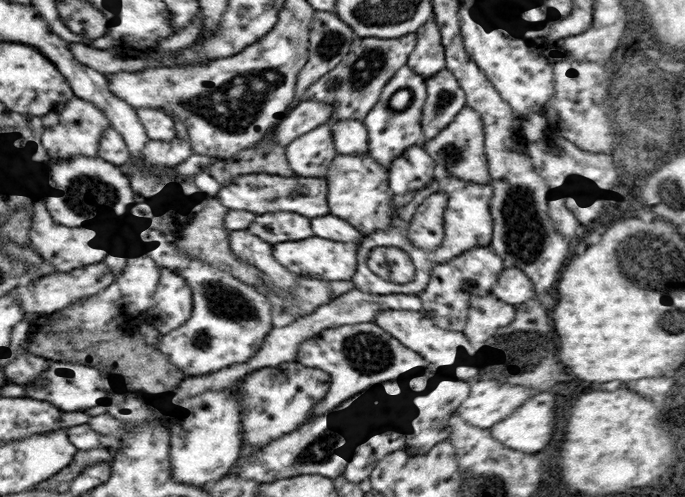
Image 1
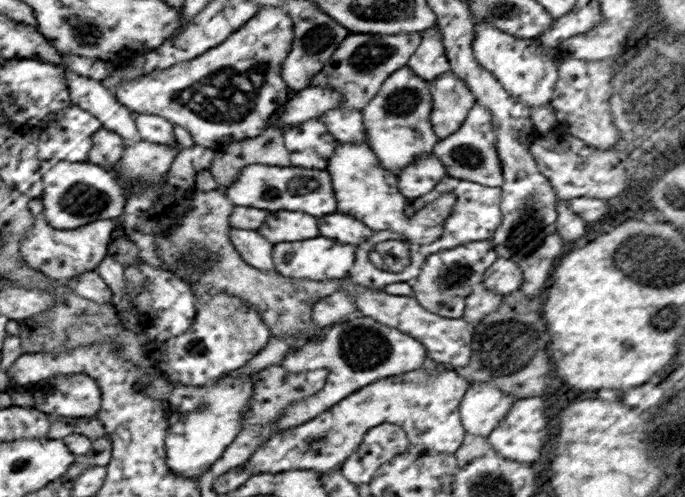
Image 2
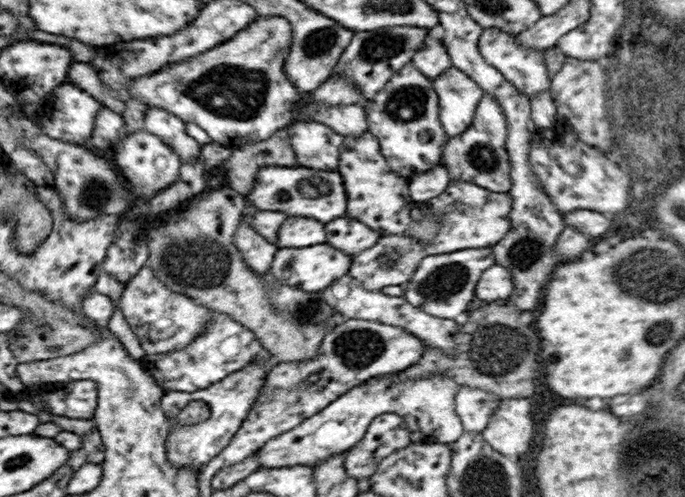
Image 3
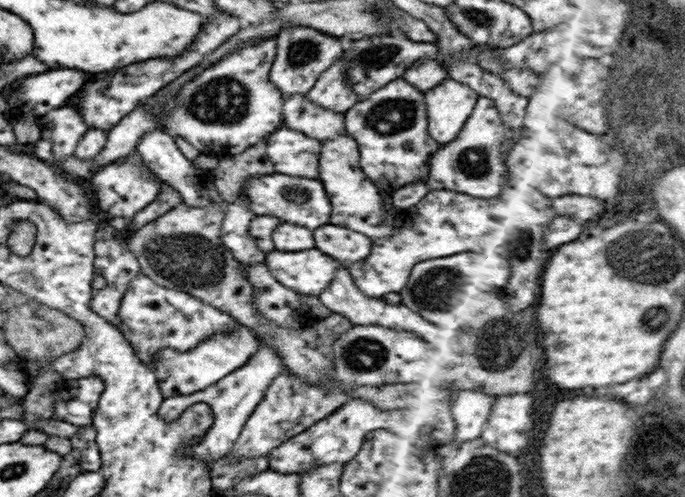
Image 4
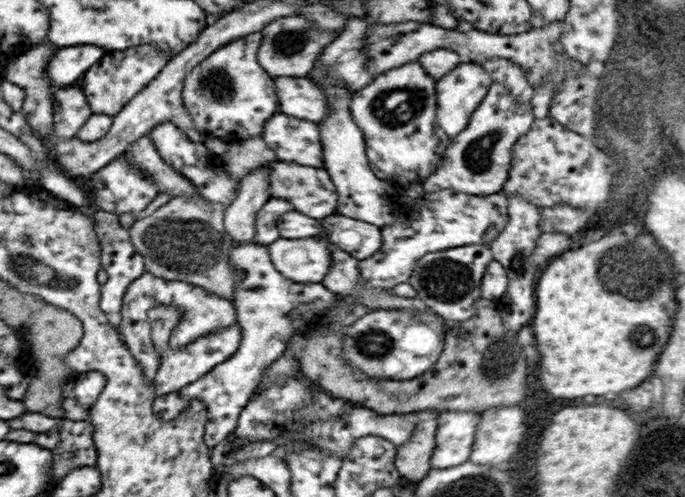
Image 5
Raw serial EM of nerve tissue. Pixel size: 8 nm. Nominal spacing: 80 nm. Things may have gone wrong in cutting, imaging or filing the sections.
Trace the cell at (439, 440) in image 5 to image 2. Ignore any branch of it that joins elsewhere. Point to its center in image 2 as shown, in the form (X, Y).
(484, 406)

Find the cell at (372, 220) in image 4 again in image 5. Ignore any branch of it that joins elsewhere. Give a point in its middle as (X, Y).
(363, 197)

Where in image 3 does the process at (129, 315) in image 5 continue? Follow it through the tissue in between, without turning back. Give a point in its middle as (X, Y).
(166, 323)

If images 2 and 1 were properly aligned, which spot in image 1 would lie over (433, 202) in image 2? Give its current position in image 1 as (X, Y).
(422, 205)

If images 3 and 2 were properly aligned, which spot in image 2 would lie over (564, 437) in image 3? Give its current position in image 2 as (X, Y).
(573, 435)

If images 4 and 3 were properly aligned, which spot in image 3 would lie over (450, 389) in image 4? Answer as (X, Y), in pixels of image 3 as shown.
(447, 390)

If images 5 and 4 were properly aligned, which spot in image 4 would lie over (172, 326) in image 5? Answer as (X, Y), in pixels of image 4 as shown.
(176, 336)

